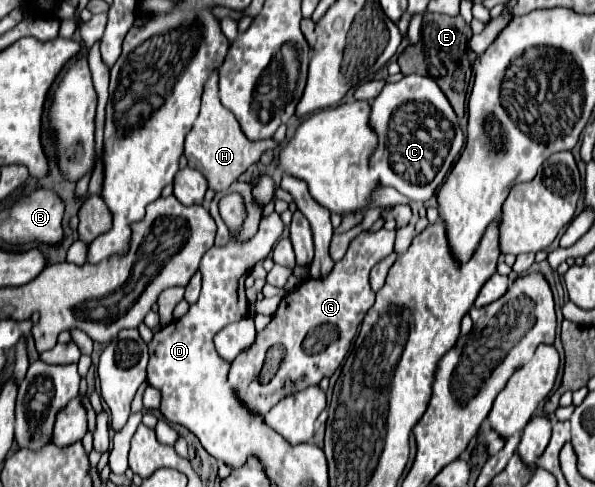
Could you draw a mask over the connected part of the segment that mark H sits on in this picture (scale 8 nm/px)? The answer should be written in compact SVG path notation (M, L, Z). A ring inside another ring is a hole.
M215 69L207 83L205 83L205 91L203 91L203 105L201 105L201 113L193 125L193 129L189 131L187 139L185 139L185 157L189 161L189 167L203 173L209 181L209 187L215 191L225 191L229 189L229 185L253 163L259 161L259 157L265 153L265 149L275 149L277 141L249 141L235 115L225 109L219 101L219 71Z

